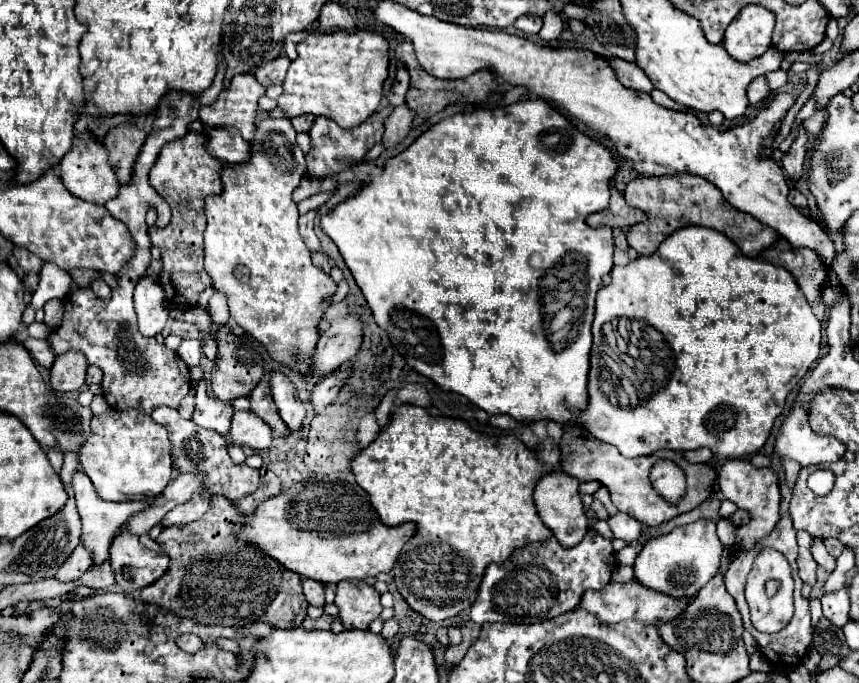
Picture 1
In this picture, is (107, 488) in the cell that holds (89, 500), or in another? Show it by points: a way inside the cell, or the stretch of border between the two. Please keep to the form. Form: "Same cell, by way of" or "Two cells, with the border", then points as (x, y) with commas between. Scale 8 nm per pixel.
Two cells, with the border (80, 470), (88, 475), (96, 492), (104, 500), (125, 502), (129, 500), (145, 501), (152, 499)

